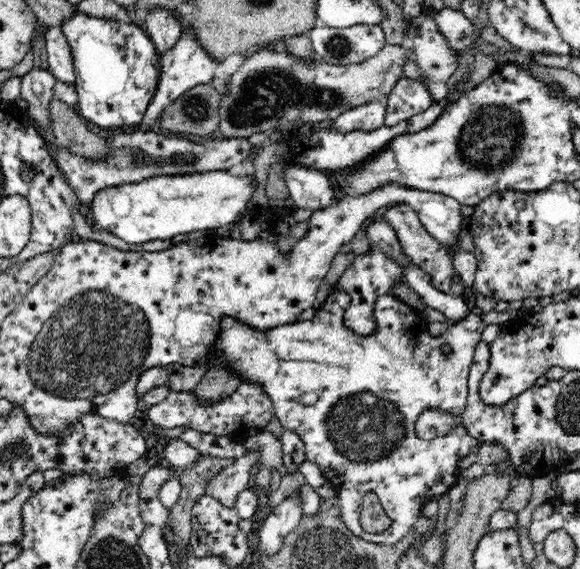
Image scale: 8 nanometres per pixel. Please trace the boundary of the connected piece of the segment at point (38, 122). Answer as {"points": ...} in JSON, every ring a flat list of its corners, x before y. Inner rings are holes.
{"points":[[33,66,32,71,21,76,19,97,29,103,28,115,32,118,34,125,41,128,40,135,56,145,49,126,49,102,53,99,55,82,57,79,49,70,41,70]]}

